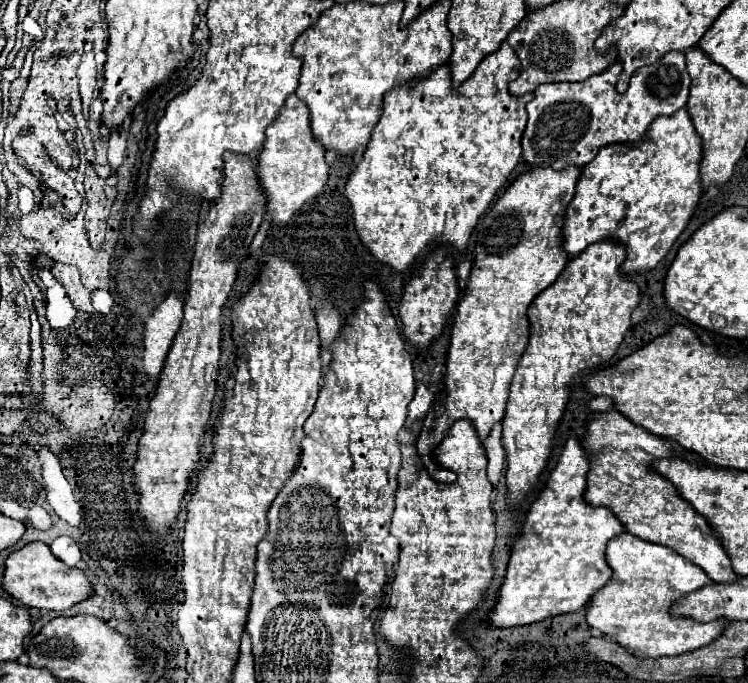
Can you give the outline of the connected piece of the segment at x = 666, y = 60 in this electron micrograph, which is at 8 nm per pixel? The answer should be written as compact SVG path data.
M670 51L670 55L664 55L658 59L658 63L652 63L650 67L640 67L632 79L630 85L624 93L616 91L616 81L620 75L620 63L616 61L610 65L606 71L588 77L586 81L578 83L546 83L540 85L534 91L534 99L526 105L528 111L528 125L522 137L522 157L532 165L532 167L552 167L552 169L564 169L568 163L584 167L590 163L596 153L614 143L630 143L630 141L640 141L650 127L650 123L658 115L672 115L678 109L682 109L688 101L688 87L690 87L690 75L686 71L686 57L684 53Z

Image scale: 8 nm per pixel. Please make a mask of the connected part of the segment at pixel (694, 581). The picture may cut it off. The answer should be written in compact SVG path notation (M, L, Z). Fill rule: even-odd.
M622 533L606 545L606 563L612 569L612 579L590 597L586 607L586 623L606 635L614 635L616 643L638 659L672 657L700 649L716 639L730 623L726 619L698 623L682 617L674 619L670 615L672 601L708 585L710 579L702 569L688 563L682 555L676 555L668 547Z

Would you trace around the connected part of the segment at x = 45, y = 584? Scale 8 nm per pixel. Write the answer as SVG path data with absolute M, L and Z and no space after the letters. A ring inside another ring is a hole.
M40 541L28 543L20 551L14 551L12 555L8 555L2 587L22 605L36 607L42 611L64 611L94 595L94 587L86 577L86 573L64 565L60 559L52 555L50 547Z

